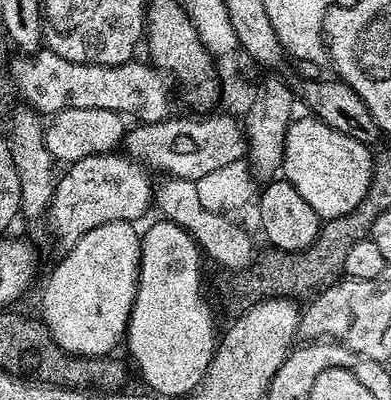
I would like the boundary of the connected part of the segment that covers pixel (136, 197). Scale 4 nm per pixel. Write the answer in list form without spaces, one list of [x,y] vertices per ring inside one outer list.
[[[102,152],[100,156],[81,158],[58,177],[55,197],[51,200],[49,221],[64,249],[72,248],[89,230],[105,226],[114,220],[139,222],[153,204],[153,184],[147,172],[127,156]]]

